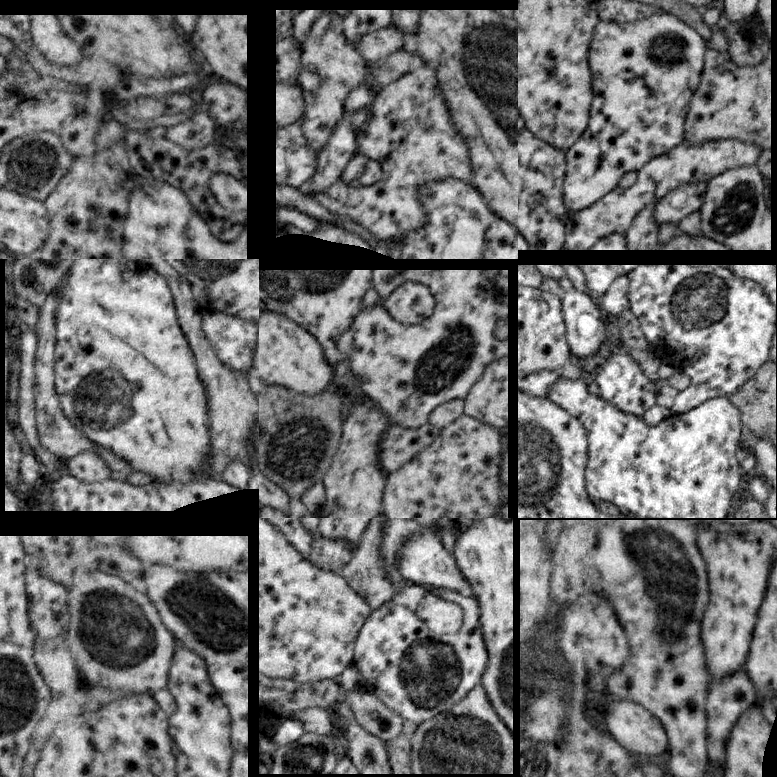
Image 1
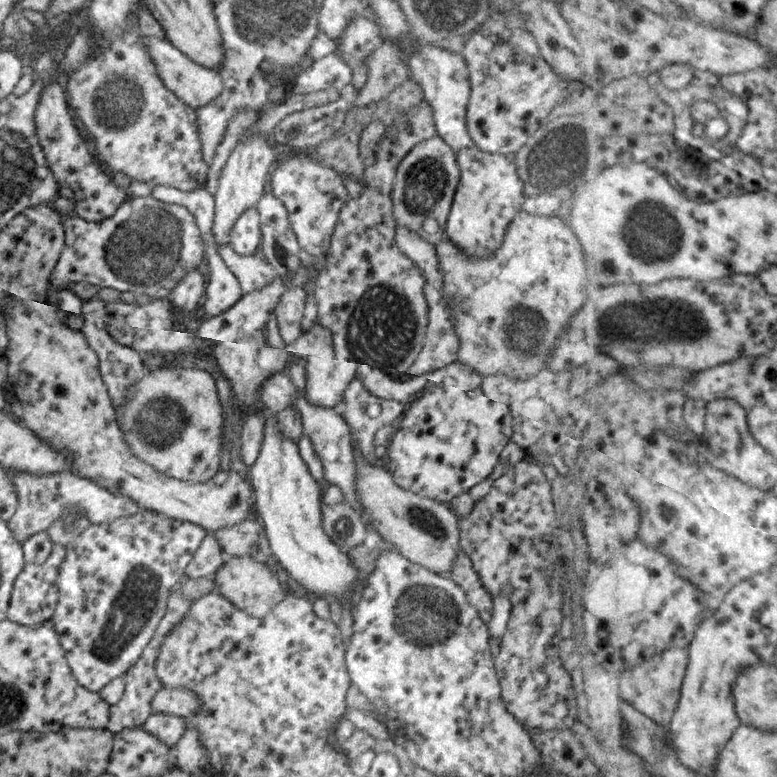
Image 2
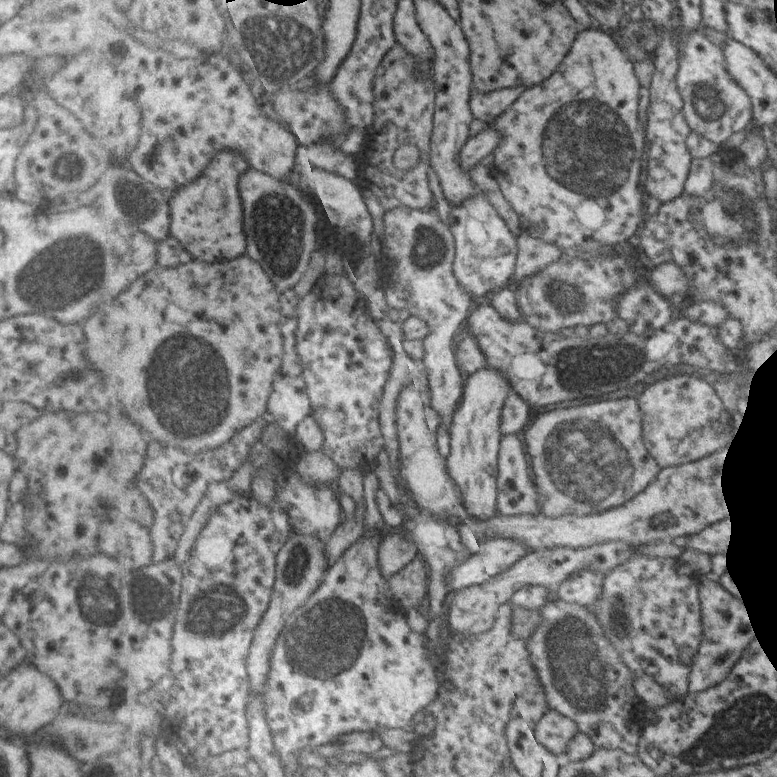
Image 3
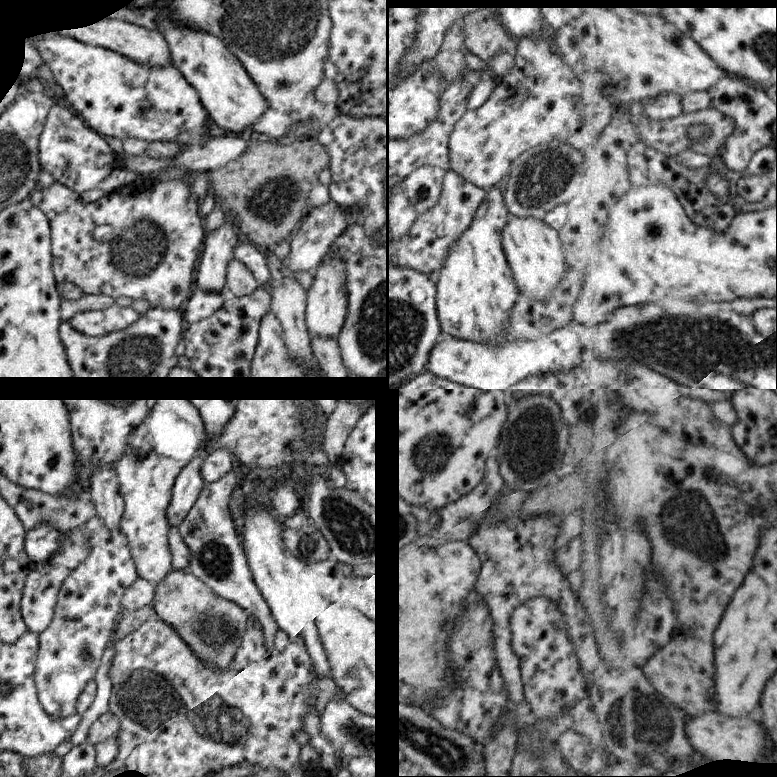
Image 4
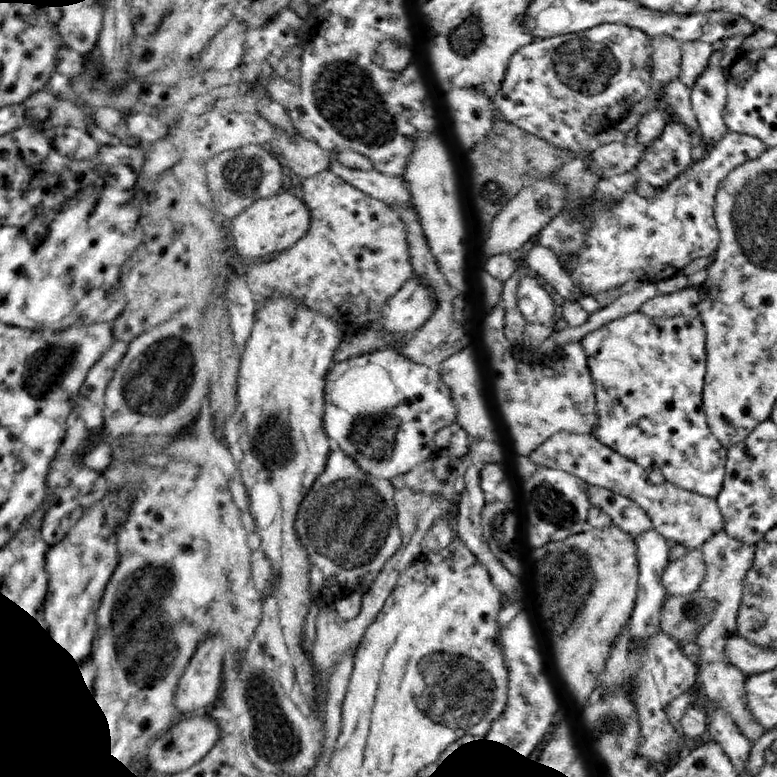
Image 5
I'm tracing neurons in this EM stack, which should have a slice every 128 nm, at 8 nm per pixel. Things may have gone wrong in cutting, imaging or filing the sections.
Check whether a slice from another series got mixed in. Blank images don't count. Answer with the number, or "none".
none

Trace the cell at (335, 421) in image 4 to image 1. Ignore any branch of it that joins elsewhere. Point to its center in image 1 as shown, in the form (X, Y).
(364, 572)

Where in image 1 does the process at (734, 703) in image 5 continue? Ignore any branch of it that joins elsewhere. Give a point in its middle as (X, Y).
(330, 68)

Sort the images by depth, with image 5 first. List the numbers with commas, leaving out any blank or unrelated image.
5, 1, 4, 2, 3

